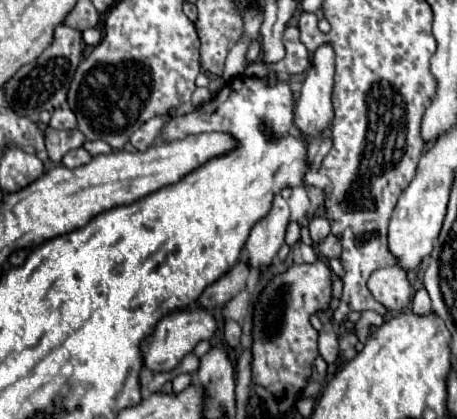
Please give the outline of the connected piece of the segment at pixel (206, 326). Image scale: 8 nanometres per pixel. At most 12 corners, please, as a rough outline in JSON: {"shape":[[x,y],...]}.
{"shape":[[175,311],[141,345],[143,365],[173,371],[211,339],[209,311]]}

